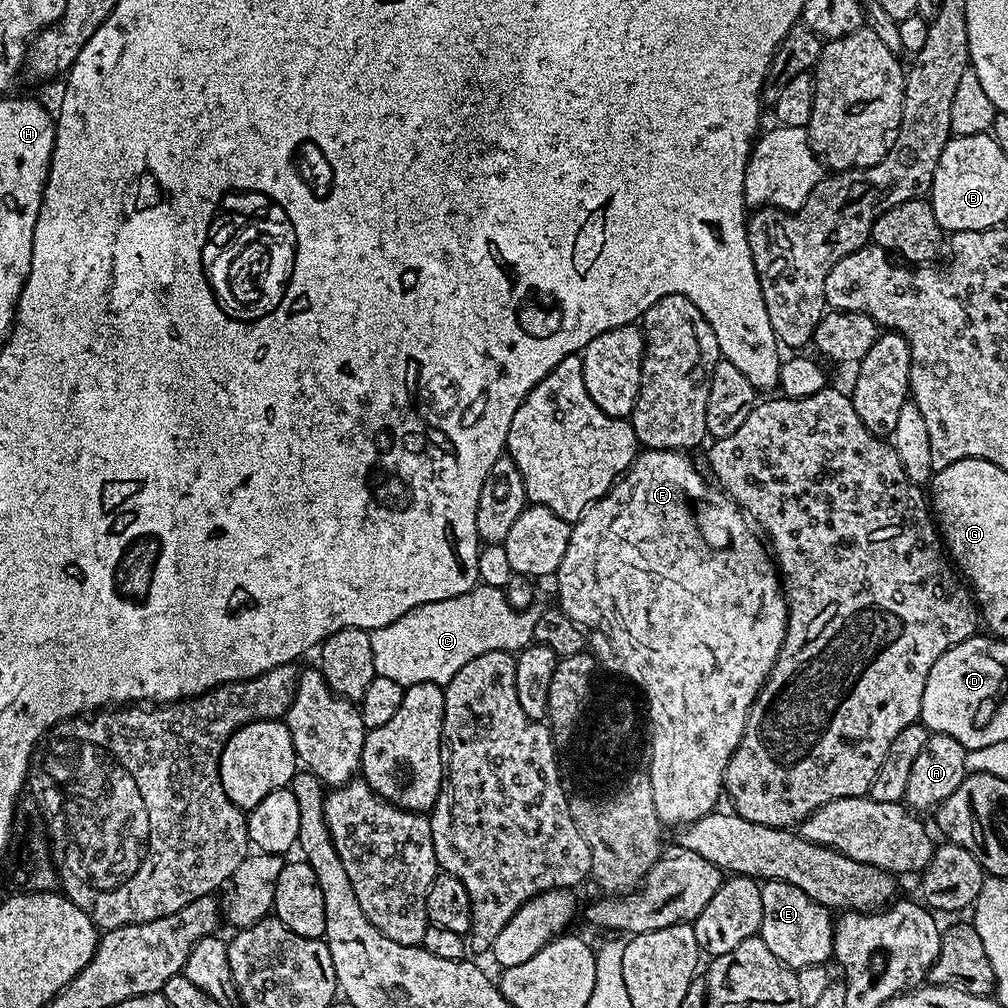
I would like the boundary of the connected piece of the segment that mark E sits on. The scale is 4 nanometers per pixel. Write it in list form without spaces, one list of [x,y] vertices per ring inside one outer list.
[[[765,880],[760,884],[760,897],[762,898],[762,922],[758,935],[766,947],[774,953],[788,968],[799,970],[816,965],[827,965],[833,959],[832,954],[832,930],[834,916],[829,909],[822,907],[814,898],[802,894],[798,886],[790,886],[790,882],[778,882],[777,880]]]

